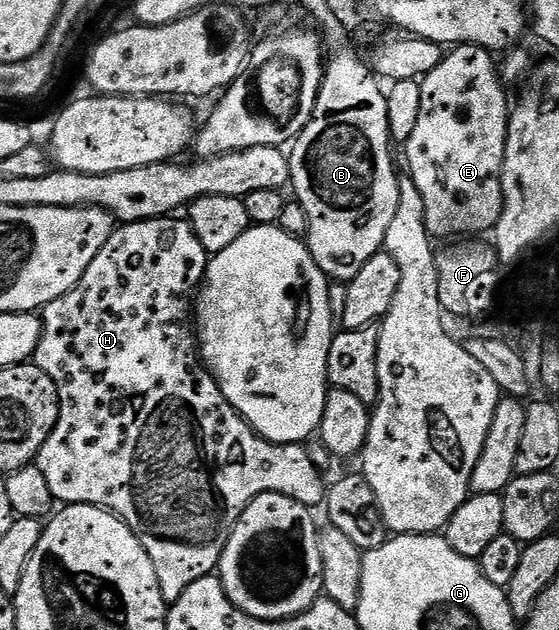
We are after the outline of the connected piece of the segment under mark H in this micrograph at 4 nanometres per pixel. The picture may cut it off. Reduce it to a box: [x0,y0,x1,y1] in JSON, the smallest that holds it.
[35,218,326,606]

